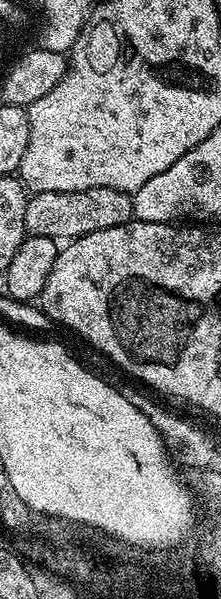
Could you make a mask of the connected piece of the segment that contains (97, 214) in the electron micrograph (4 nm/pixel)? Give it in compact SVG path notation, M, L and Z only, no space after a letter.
M94 188L93 190L77 190L76 192L37 192L28 199L25 206L25 230L26 235L29 236L53 238L56 242L70 242L93 230L109 230L113 226L128 224L134 214L134 199L121 190Z

